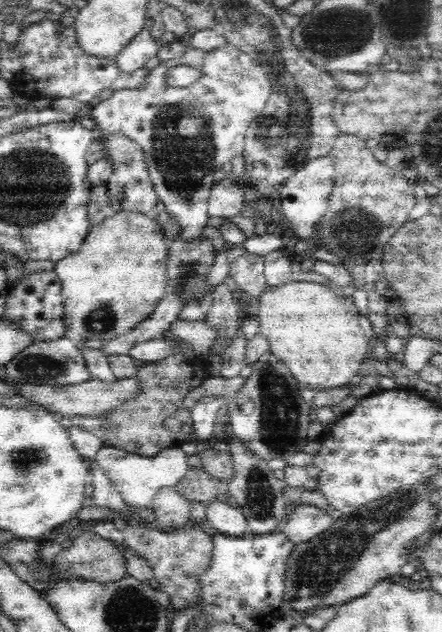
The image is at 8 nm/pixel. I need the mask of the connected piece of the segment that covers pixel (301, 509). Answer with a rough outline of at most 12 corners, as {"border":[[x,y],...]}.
{"border":[[307,503],[288,510],[282,534],[296,546],[327,533],[335,515]]}

